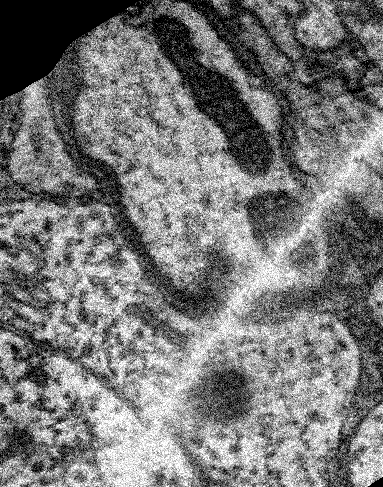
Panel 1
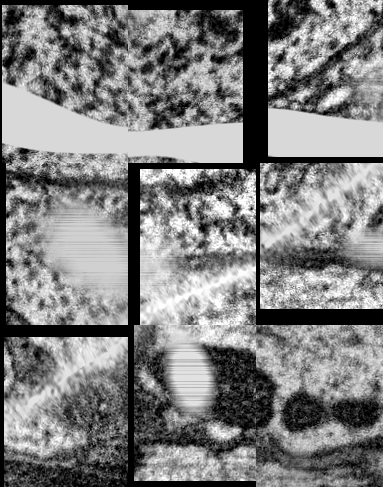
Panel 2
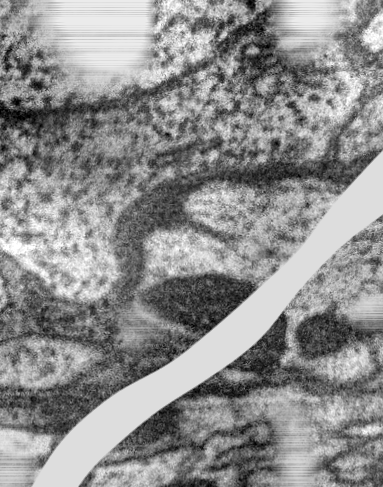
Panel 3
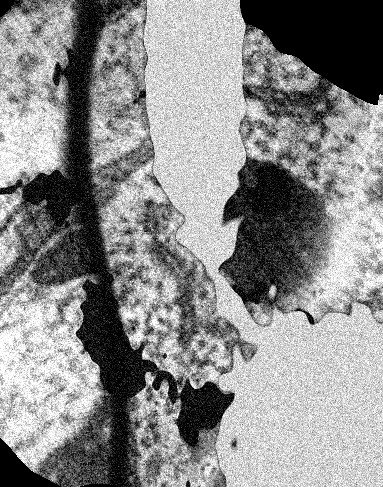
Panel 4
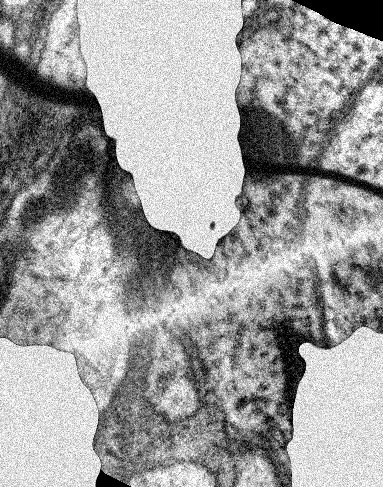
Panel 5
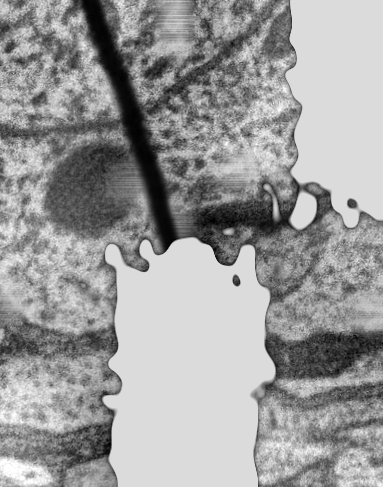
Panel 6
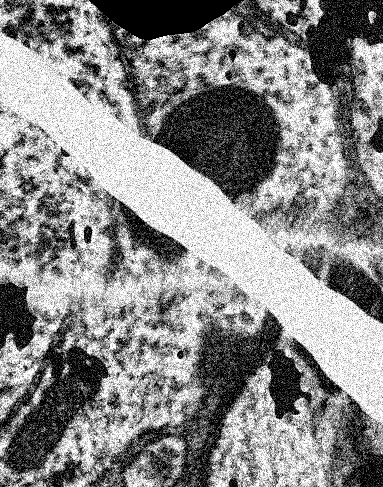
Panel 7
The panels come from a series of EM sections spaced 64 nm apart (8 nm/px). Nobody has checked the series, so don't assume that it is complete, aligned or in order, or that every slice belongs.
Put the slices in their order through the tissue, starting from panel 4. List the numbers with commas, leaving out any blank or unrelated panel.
4, 7, 5, 6, 1, 3, 2

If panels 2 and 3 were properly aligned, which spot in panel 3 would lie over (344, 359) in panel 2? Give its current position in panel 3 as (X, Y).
(344, 279)

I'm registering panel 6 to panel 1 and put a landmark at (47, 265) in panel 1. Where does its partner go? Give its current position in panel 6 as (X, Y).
(259, 122)

